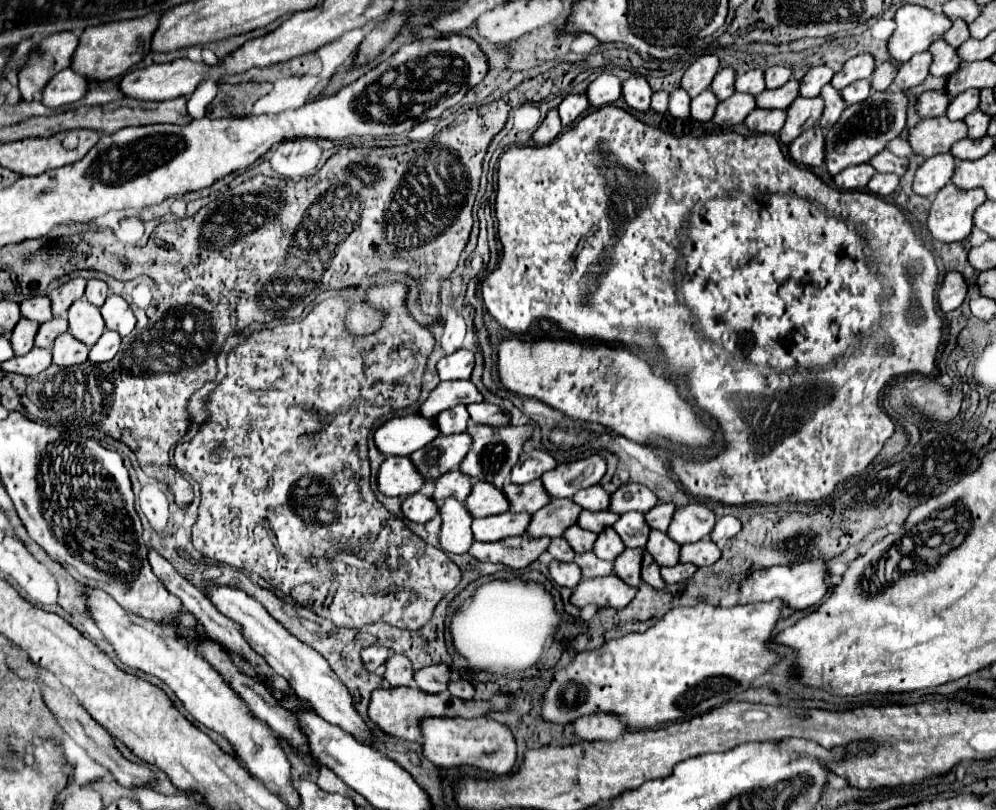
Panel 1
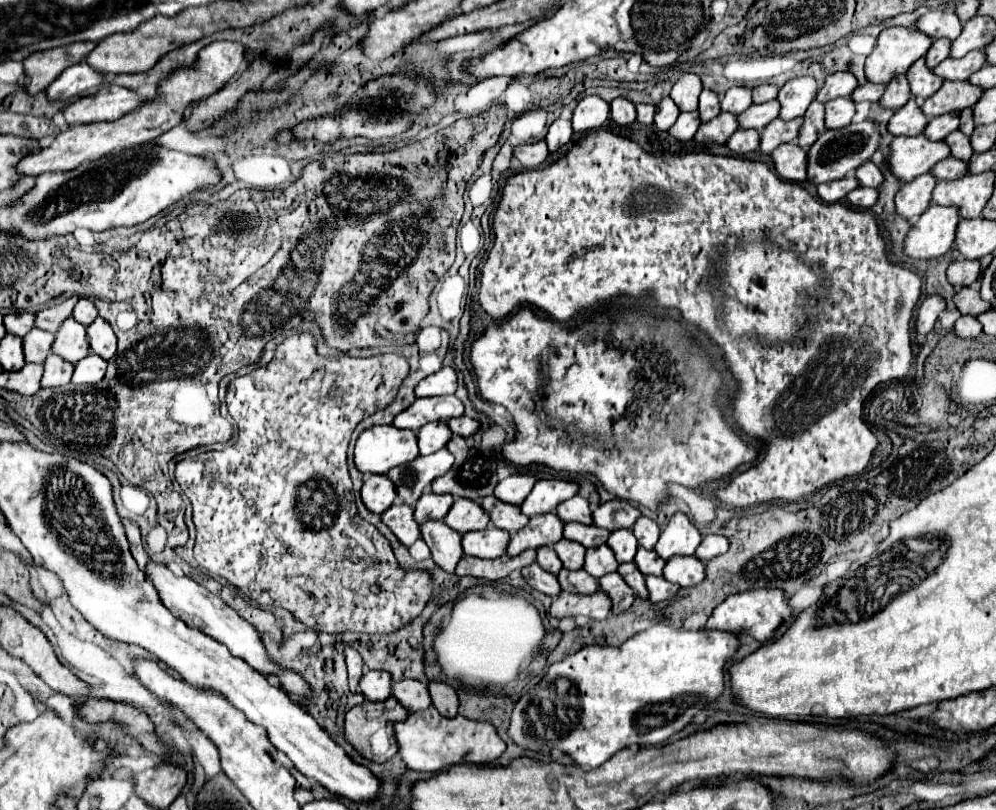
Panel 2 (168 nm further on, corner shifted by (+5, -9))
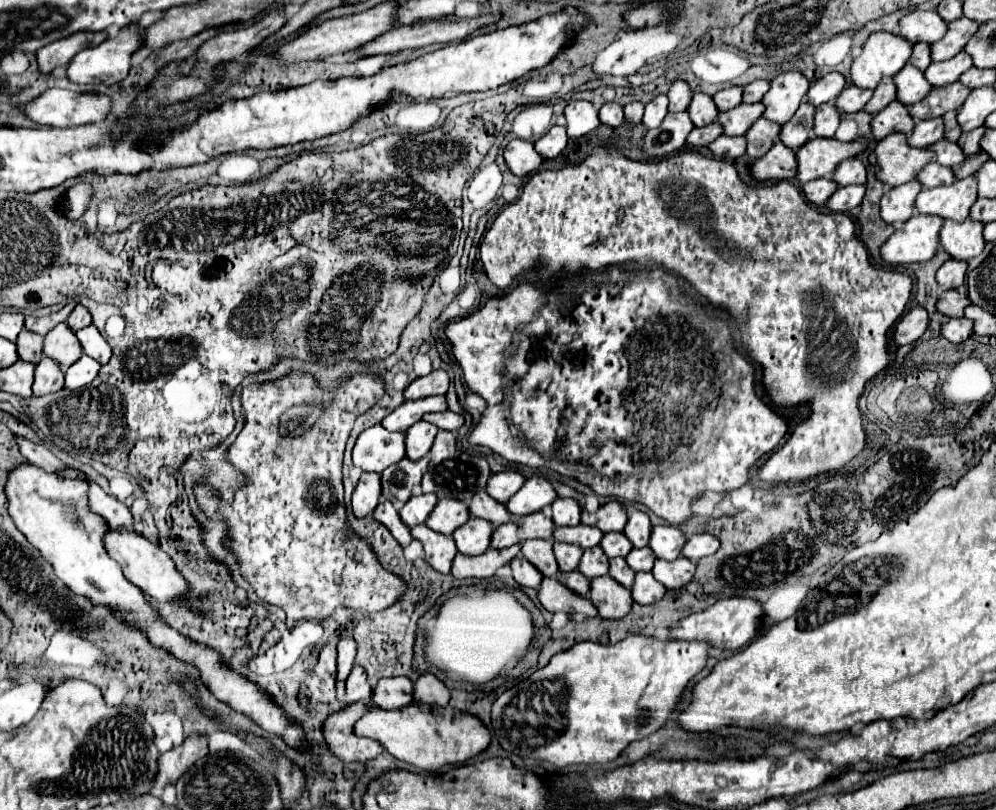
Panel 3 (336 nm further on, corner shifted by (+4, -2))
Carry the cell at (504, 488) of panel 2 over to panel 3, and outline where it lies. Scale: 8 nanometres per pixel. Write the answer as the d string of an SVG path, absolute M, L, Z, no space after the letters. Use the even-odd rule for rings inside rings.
M504 470L504 472L498 472L494 474L490 480L488 480L488 494L506 504L522 486L524 486L526 478L520 474L520 472L514 472L514 470Z

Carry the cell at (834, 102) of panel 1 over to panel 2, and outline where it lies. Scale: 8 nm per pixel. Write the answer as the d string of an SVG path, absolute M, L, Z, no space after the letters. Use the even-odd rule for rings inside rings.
M813 101L807 109L807 113L803 115L803 125L799 129L799 137L797 143L801 149L809 149L813 145L813 141L825 131L823 125L823 113L825 113L825 105L819 101Z

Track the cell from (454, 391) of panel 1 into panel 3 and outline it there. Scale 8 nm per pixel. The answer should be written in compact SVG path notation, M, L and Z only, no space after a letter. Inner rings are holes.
M432 396L432 398L420 398L420 400L406 400L402 406L398 406L394 412L390 412L382 426L390 432L394 430L408 430L412 424L416 424L424 414L428 412L444 412L448 410L446 396Z

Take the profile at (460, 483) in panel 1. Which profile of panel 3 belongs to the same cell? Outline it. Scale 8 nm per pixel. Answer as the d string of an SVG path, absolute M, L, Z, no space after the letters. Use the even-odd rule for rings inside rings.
M418 494L412 496L406 506L400 510L400 518L412 528L416 524L424 524L428 520L428 516L432 514L432 510L438 504L438 496L436 494Z

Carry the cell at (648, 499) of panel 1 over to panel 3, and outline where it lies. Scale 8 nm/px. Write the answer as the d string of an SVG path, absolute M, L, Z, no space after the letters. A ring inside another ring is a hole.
M616 500L602 504L596 512L586 512L586 510L582 512L582 524L598 526L604 532L622 532L626 522L628 522L626 506Z

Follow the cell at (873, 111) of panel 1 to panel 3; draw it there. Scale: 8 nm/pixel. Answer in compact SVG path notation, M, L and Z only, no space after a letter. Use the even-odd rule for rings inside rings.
M814 138L808 140L802 150L798 150L798 174L796 178L804 182L832 176L838 164L846 158L862 154L870 146L868 138L856 138L852 142L840 142L836 138Z

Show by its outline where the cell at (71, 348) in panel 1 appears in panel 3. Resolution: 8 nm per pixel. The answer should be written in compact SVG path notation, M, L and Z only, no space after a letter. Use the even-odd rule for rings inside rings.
M44 356L40 360L40 364L36 366L36 374L34 374L34 394L36 396L44 396L50 392L56 392L64 386L64 372L60 368L60 364L54 358Z

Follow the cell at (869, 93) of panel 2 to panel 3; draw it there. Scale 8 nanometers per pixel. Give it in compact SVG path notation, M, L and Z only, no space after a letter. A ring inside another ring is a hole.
M852 84L840 92L840 96L836 98L836 108L844 110L844 112L858 112L858 110L864 110L864 106L870 98L872 98L872 90L858 88Z

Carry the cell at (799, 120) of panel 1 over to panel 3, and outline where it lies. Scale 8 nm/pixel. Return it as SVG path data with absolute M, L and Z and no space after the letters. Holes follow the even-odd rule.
M758 118L752 128L746 132L746 138L748 138L748 150L746 154L752 156L752 158L760 158L764 156L774 140L778 140L778 134L780 134L782 126L776 124L776 122L770 122L768 118Z

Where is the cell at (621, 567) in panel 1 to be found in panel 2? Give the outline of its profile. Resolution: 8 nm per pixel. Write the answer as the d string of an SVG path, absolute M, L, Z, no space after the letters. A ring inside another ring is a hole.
M617 571L601 577L599 585L601 585L599 589L611 597L611 601L613 601L613 613L623 613L623 611L627 611L631 607L635 595L631 593L631 589L623 581L623 577L619 577Z

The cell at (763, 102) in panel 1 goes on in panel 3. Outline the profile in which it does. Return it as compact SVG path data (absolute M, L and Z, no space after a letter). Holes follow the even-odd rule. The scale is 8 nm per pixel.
M740 104L728 112L718 114L718 122L724 126L724 134L728 136L740 136L746 134L746 130L764 114L764 104Z

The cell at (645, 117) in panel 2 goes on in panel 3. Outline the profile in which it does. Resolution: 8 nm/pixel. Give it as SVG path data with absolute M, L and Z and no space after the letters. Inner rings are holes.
M632 102L624 106L624 114L626 114L626 122L642 122L642 114L644 114L644 104L642 102Z

